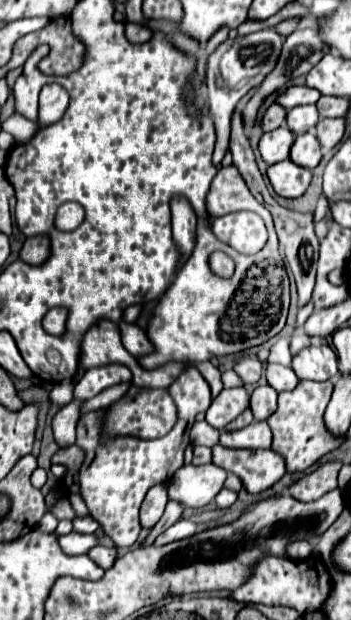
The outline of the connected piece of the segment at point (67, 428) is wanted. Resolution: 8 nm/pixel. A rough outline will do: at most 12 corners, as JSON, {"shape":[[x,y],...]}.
{"shape":[[80,401],[60,407],[52,419],[60,447],[74,443]]}

